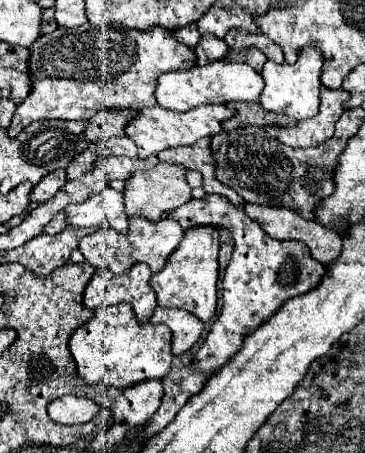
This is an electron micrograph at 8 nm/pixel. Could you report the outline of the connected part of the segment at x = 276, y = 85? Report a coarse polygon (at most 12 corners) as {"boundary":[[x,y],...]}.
{"boundary":[[323,54],[267,60],[259,104],[295,120],[319,112]]}

